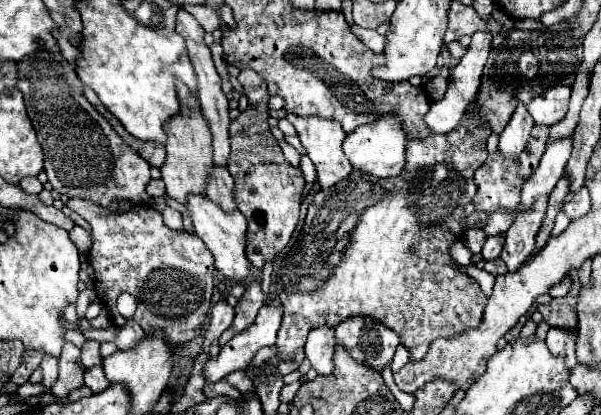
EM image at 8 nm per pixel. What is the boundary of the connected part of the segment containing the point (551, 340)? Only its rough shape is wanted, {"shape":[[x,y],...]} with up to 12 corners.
{"shape":[[549,329],[545,339],[555,357],[569,369],[577,365],[575,339],[567,331]]}

